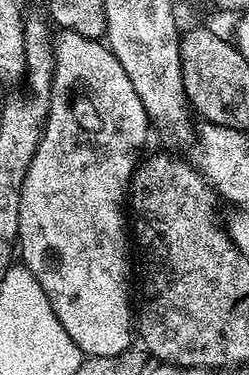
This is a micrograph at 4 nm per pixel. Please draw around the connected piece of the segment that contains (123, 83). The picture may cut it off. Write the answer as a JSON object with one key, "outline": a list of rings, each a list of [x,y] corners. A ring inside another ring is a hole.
{"outline":[[[66,28],[60,29],[53,36],[53,92],[49,95],[49,118],[45,121],[45,130],[39,146],[35,150],[35,158],[31,160],[31,166],[25,175],[25,181],[21,187],[21,201],[19,202],[19,260],[29,273],[36,278],[39,286],[47,294],[51,302],[51,310],[59,318],[63,330],[79,346],[79,350],[86,357],[118,356],[134,343],[135,340],[135,312],[129,309],[129,292],[131,296],[131,276],[129,280],[129,260],[125,257],[125,236],[127,240],[127,216],[121,213],[121,204],[126,203],[129,183],[125,177],[133,175],[134,168],[139,163],[137,151],[145,144],[145,139],[151,136],[151,125],[147,114],[143,110],[143,102],[139,94],[135,94],[135,86],[131,86],[131,78],[127,78],[127,70],[119,66],[119,58],[115,58],[113,51],[102,43],[101,40],[83,38],[83,34],[75,34]]]}

